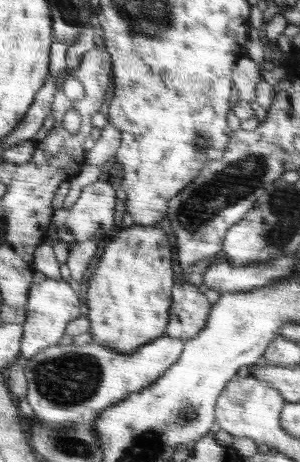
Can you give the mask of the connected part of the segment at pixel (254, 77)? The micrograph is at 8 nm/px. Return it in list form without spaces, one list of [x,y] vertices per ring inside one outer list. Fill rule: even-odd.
[[[244,55],[232,68],[231,81],[234,98],[248,102],[254,101],[256,99],[255,85],[261,81],[261,66],[249,56]]]

